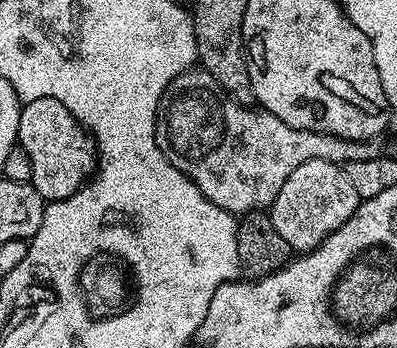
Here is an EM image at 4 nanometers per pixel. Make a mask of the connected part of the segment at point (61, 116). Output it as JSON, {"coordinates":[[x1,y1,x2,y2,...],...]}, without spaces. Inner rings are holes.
{"coordinates":[[34,98,21,107,16,139,18,147,30,154,30,182,46,202,73,196,98,167,96,141,88,129,72,117,70,110,54,98]]}

